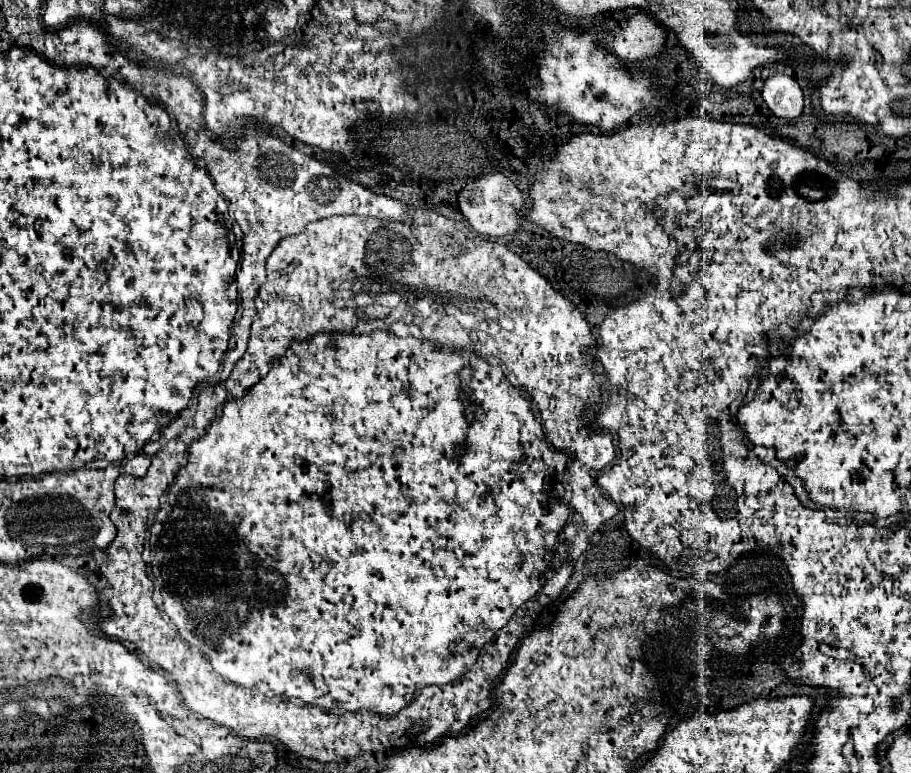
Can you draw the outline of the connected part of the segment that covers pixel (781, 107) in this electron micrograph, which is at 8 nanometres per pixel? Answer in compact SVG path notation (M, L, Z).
M772 74L764 80L764 88L760 92L764 104L778 116L786 120L794 120L802 114L804 100L802 88L788 74Z

